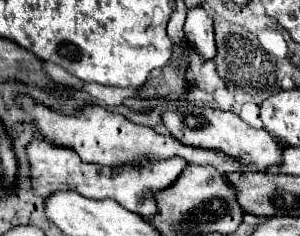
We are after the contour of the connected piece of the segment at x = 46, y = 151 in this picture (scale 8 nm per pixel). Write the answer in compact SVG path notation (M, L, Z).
M33 138L25 150L27 150L29 166L31 166L31 180L35 180L35 182L31 182L31 190L35 190L35 194L43 194L43 198L45 198L47 194L51 194L55 190L75 190L75 192L83 194L85 198L97 198L97 200L111 198L111 200L123 204L127 210L137 212L145 218L155 214L155 202L151 202L151 194L155 190L167 188L187 166L187 162L183 162L181 158L171 158L171 160L163 160L157 164L145 162L139 168L107 170L107 166L85 164L73 150L55 146L51 142L45 142L43 138Z

